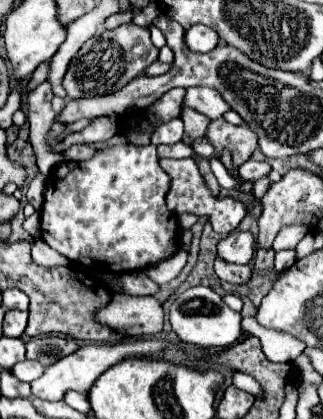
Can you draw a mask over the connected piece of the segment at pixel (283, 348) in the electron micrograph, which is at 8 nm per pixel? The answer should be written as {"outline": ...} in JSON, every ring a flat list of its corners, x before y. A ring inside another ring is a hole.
{"outline":[[246,314,242,319,242,328,260,340,262,350,270,362,294,362,306,348,302,340,296,340,294,336,272,328,264,328,252,316,248,318]]}

